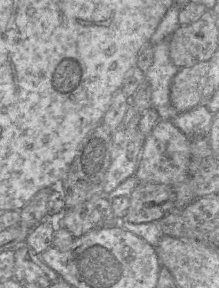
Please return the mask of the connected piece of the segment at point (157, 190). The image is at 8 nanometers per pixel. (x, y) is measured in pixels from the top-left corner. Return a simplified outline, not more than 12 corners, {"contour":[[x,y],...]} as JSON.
{"contour":[[138,182],[124,220],[158,222],[175,209],[165,184]]}

